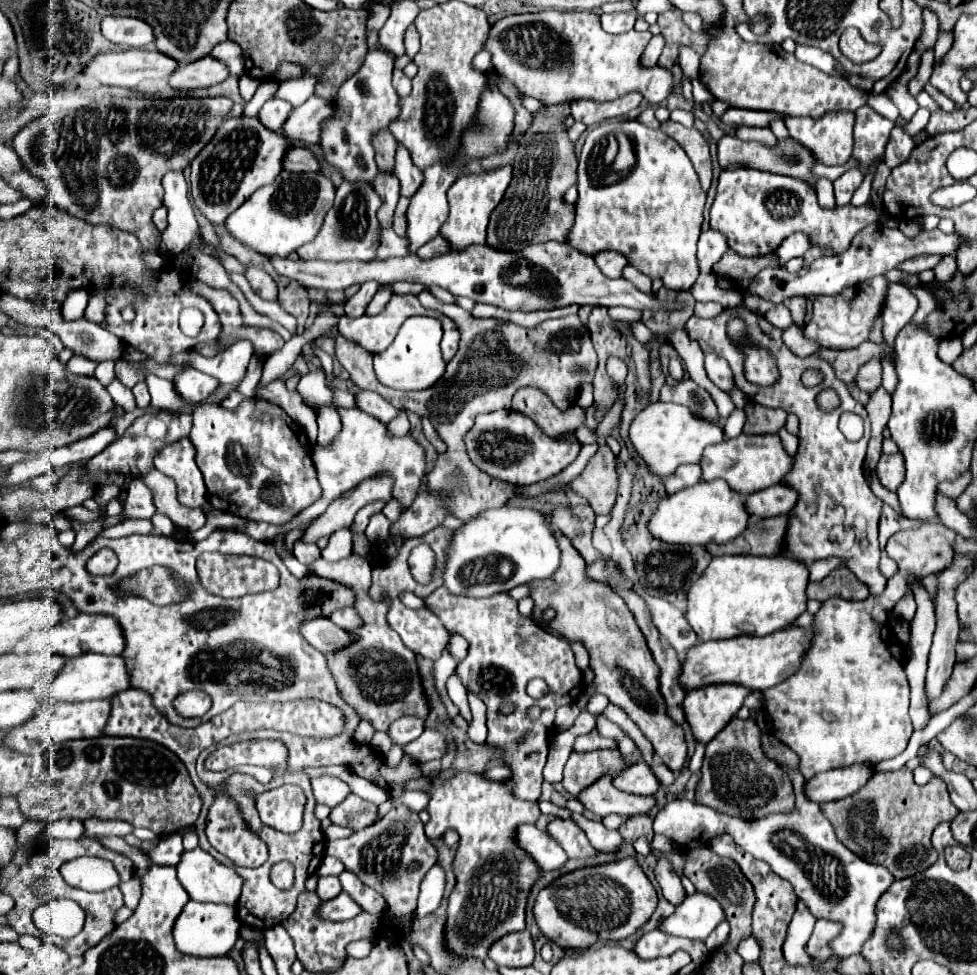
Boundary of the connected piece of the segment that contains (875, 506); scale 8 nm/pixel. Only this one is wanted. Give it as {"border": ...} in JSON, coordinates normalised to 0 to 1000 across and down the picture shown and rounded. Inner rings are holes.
{"border":[[[745,316],[733,326],[714,326],[708,324],[700,332],[702,343],[716,353],[721,361],[731,361],[739,365],[749,384],[751,384],[751,394],[757,398],[768,410],[774,414],[779,414],[787,418],[800,418],[807,425],[815,425],[819,431],[819,459],[817,466],[813,468],[813,478],[811,484],[802,490],[807,498],[811,498],[815,505],[819,505],[819,513],[809,525],[809,535],[807,535],[807,548],[805,548],[805,568],[813,568],[823,576],[833,576],[839,572],[850,572],[850,570],[860,570],[866,574],[866,583],[888,603],[890,611],[897,611],[905,607],[907,603],[907,593],[899,585],[901,576],[901,562],[897,554],[899,546],[899,531],[901,531],[901,521],[903,513],[897,511],[886,496],[884,490],[884,468],[886,468],[886,457],[890,451],[890,431],[880,412],[876,412],[866,394],[856,388],[854,377],[841,369],[837,363],[829,363],[825,367],[819,367],[811,363],[805,353],[800,351],[800,338],[788,332],[780,322],[772,322],[766,316]],[[747,326],[762,326],[766,332],[766,343],[780,355],[784,355],[790,365],[794,367],[796,379],[798,379],[798,392],[790,398],[780,398],[764,392],[762,388],[762,375],[759,375],[759,361],[753,359],[743,343],[743,330]],[[825,377],[837,377],[845,384],[845,392],[841,392],[835,398],[823,398],[819,392],[819,386]],[[852,398],[860,414],[858,418],[843,423],[835,416],[835,404],[841,400]],[[862,423],[874,423],[884,429],[884,449],[880,453],[868,453],[864,445],[858,441],[858,431]]]}

